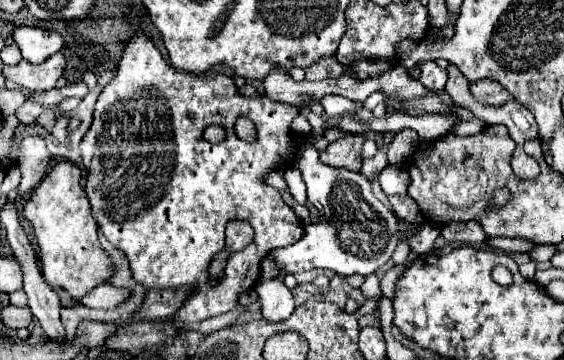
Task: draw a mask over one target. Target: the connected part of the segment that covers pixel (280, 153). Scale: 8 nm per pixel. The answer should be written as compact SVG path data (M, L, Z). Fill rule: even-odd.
M134 36L134 40L130 40L130 44L126 44L126 52L122 52L122 60L118 62L118 70L116 70L116 76L112 78L112 82L108 82L104 86L104 90L100 92L98 96L98 102L96 102L96 108L94 108L94 120L88 128L88 132L84 134L82 142L80 142L80 154L82 154L82 164L86 168L86 196L90 200L90 212L98 224L98 228L102 230L102 234L106 236L106 240L120 248L126 258L128 258L128 264L130 264L130 272L132 272L132 278L142 284L144 288L148 290L154 290L154 288L182 288L182 286L192 286L192 294L184 300L182 308L172 316L174 322L180 322L180 324L196 324L196 322L202 322L206 318L212 318L212 316L218 316L218 314L226 314L230 310L234 310L238 306L238 298L240 294L246 294L250 292L258 280L260 280L260 264L262 260L274 250L274 248L282 248L282 246L290 246L294 242L298 242L304 234L304 224L302 220L294 214L294 210L282 200L282 194L278 190L274 190L272 186L268 186L264 182L264 176L270 174L270 172L276 172L276 170L282 170L286 166L292 166L294 160L296 160L296 154L300 150L300 146L304 144L304 138L294 134L290 124L292 120L300 114L298 108L294 106L288 106L288 104L282 104L282 102L274 102L270 98L246 98L244 94L240 94L238 86L234 84L232 78L224 76L224 74L216 72L206 72L204 74L195 75L188 72L178 72L174 70L160 54L160 50L154 46L152 40L146 40L146 36ZM238 118L250 118L256 126L256 140L254 142L248 142L248 140L240 140L236 130L234 130L234 124ZM210 124L218 124L226 130L226 138L218 144L210 144L208 140L204 140L204 128L210 126ZM230 220L248 220L254 228L254 242L250 246L246 246L244 250L232 254L226 262L226 270L224 270L224 276L220 280L212 280L210 276L210 262L212 258L224 248L224 228Z

